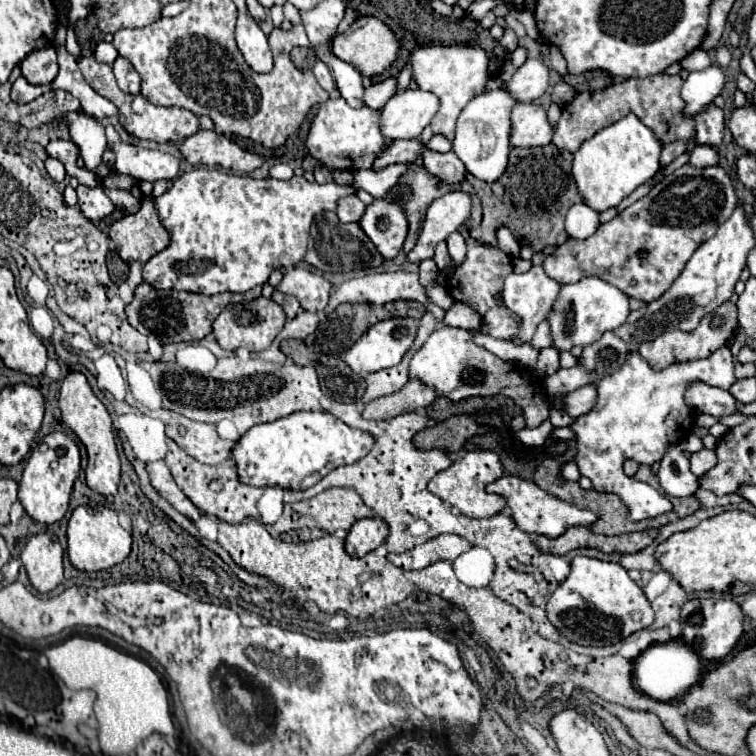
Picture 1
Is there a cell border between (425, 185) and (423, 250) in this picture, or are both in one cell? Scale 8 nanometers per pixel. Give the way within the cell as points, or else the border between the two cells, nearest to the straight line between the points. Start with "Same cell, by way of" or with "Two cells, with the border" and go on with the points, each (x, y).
Two cells, with the border (407, 254), (416, 245), (429, 205), (435, 199), (453, 191), (464, 191), (472, 198), (471, 214), (462, 229)

